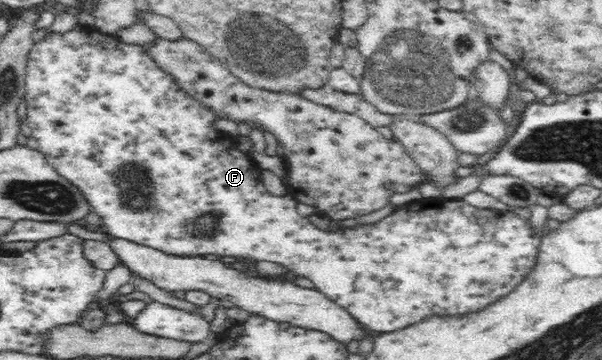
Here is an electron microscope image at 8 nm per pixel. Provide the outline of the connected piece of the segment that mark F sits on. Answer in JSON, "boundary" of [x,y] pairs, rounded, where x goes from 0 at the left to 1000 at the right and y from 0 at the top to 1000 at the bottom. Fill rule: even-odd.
{"boundary":[[[126,75],[110,92],[81,89],[71,111],[48,119],[47,186],[43,186],[42,264],[45,286],[45,344],[53,361],[53,383],[63,394],[63,414],[78,436],[80,453],[126,519],[150,558],[151,578],[171,611],[169,639],[183,656],[213,667],[229,681],[264,692],[272,703],[299,714],[364,708],[385,722],[402,719],[420,728],[452,728],[472,739],[498,772],[505,769],[522,786],[522,800],[535,811],[551,842],[561,844],[605,911],[638,922],[661,922],[688,897],[704,892],[721,875],[774,875],[784,864],[797,864],[821,836],[850,814],[870,769],[890,742],[897,653],[890,653],[880,631],[877,608],[842,586],[796,581],[769,556],[721,553],[686,561],[658,581],[631,614],[598,622],[590,633],[538,642],[518,622],[510,600],[493,589],[493,558],[485,542],[458,544],[449,539],[434,500],[434,472],[415,442],[410,425],[394,414],[394,389],[384,375],[364,367],[354,356],[362,322],[352,306],[339,300],[329,281],[319,278],[309,256],[299,253],[286,225],[286,211],[262,192],[249,158],[238,147],[236,128],[201,117],[191,100],[173,97],[156,78]]]}

